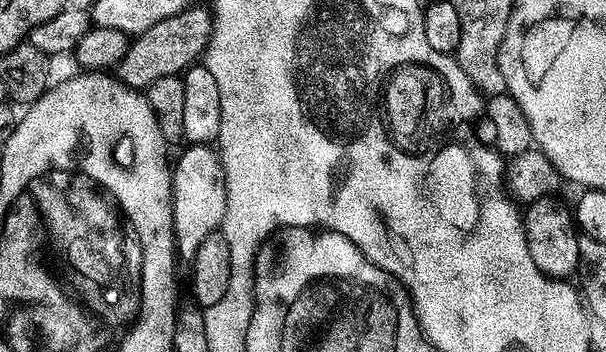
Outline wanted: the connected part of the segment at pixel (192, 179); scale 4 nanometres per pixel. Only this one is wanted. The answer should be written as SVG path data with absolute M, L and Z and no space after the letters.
M192 144L180 154L180 159L175 159L171 167L172 172L172 230L174 240L181 259L191 260L198 252L198 244L206 240L206 236L217 233L226 217L226 190L224 188L224 169L220 163L219 153L208 144Z

